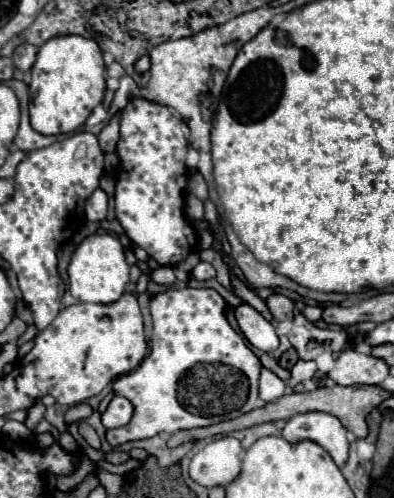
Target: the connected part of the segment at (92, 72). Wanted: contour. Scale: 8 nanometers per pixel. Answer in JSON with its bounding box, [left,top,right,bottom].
[29,35,105,135]

